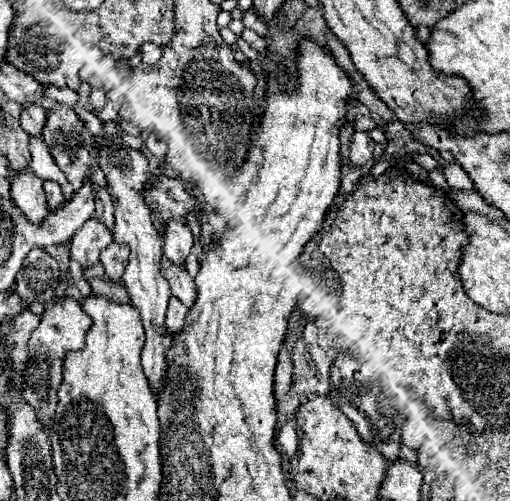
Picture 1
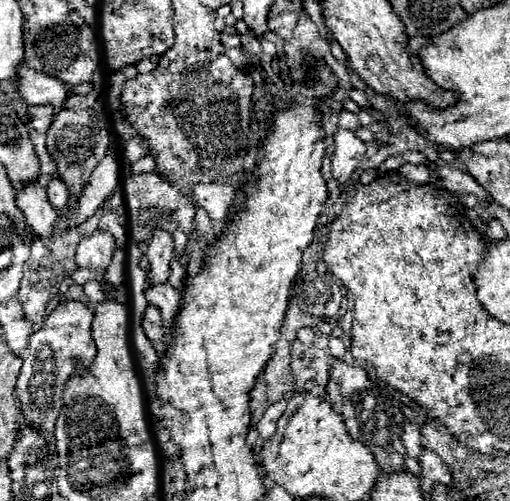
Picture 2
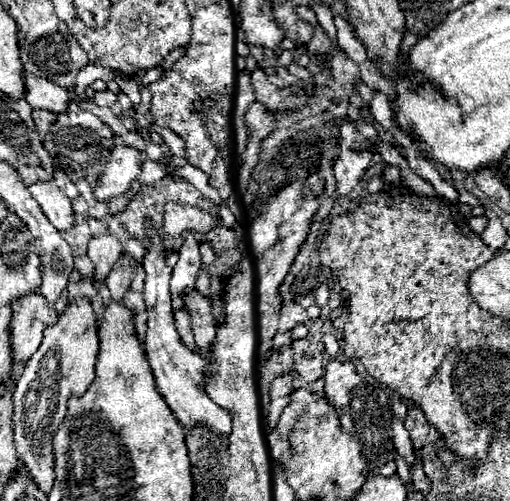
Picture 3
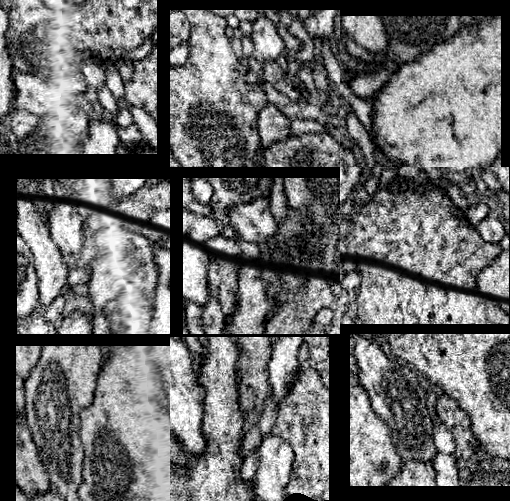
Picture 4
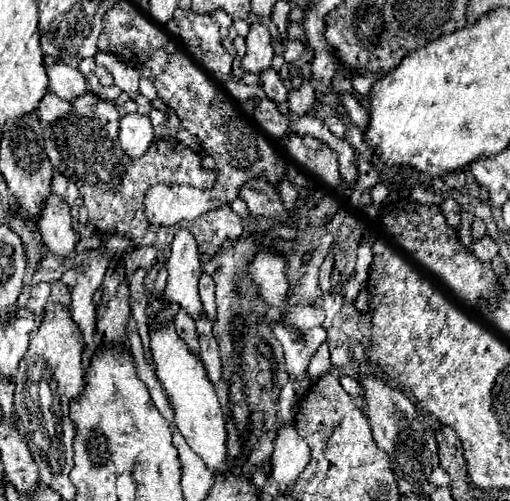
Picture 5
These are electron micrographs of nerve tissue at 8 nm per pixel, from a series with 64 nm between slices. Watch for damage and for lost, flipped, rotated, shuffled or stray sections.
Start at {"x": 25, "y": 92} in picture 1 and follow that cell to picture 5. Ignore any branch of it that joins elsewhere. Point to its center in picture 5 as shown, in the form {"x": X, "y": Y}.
{"x": 63, "y": 81}

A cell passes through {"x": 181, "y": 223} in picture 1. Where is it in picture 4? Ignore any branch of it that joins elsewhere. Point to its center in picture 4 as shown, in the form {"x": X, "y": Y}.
{"x": 192, "y": 258}

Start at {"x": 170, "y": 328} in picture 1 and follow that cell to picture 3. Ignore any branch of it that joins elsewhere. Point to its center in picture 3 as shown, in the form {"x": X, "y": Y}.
{"x": 183, "y": 320}

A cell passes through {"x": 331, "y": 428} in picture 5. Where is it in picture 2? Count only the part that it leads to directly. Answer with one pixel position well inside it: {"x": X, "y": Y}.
{"x": 310, "y": 456}

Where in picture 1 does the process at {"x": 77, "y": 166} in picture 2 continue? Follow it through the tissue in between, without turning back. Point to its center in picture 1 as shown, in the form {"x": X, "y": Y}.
{"x": 69, "y": 141}

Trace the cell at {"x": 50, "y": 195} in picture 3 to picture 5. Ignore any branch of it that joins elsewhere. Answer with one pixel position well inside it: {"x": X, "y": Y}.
{"x": 56, "y": 229}

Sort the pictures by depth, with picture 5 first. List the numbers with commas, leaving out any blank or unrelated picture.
5, 4, 3, 2, 1

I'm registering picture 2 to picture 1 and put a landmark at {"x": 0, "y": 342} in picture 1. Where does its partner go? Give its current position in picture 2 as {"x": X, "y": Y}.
{"x": 3, "y": 340}

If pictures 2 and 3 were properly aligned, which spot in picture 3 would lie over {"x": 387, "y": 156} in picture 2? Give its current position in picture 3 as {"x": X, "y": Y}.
{"x": 395, "y": 164}

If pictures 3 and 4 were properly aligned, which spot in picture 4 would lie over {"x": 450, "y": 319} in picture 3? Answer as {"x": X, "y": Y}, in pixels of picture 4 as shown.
{"x": 463, "y": 305}

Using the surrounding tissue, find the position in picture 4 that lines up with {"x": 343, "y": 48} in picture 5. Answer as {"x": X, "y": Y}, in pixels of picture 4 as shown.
{"x": 340, "y": 54}

